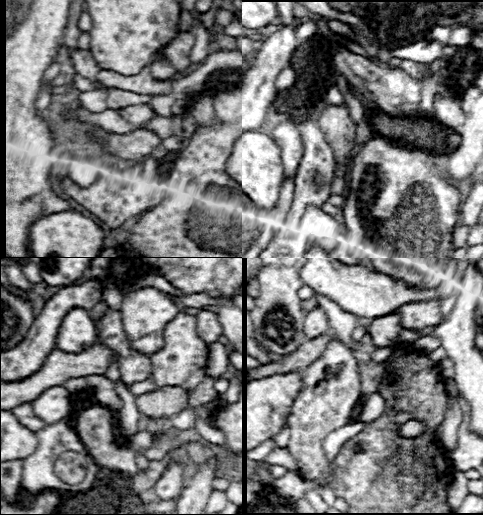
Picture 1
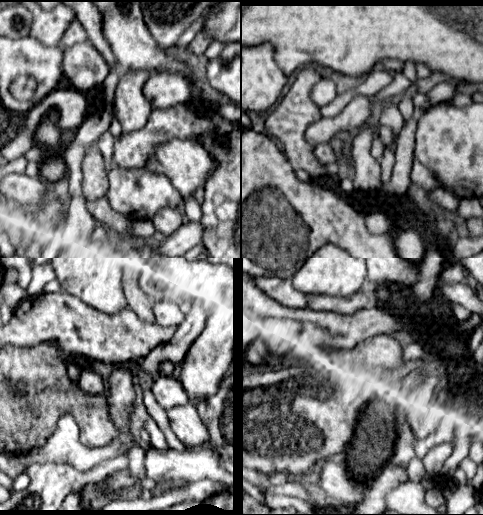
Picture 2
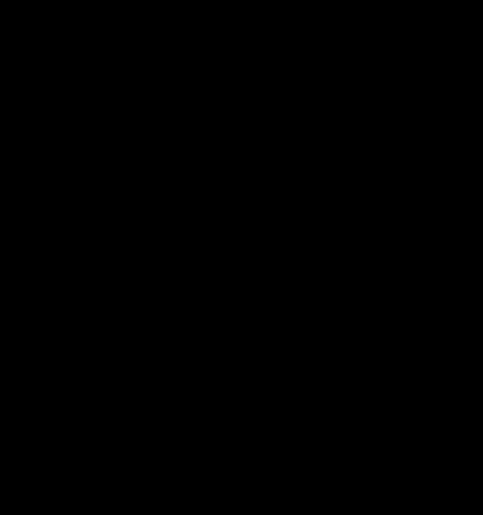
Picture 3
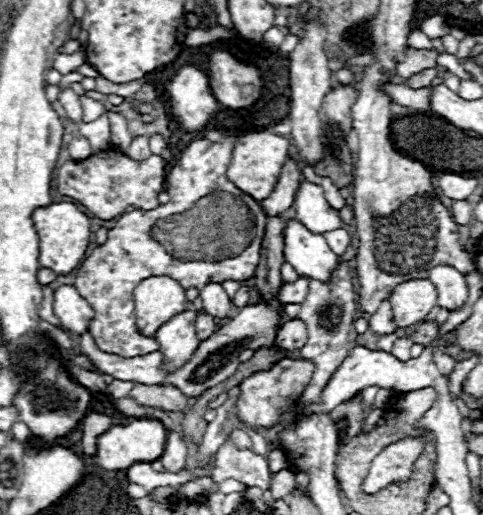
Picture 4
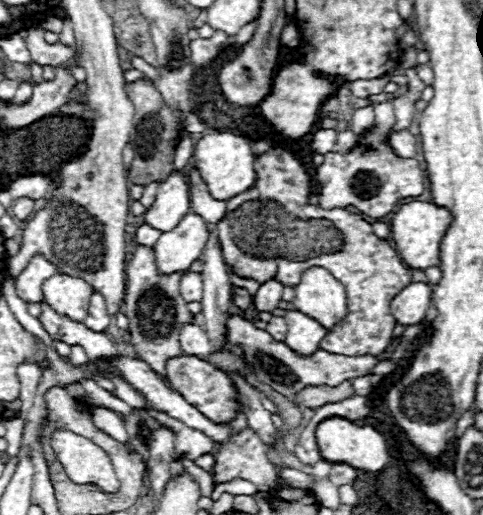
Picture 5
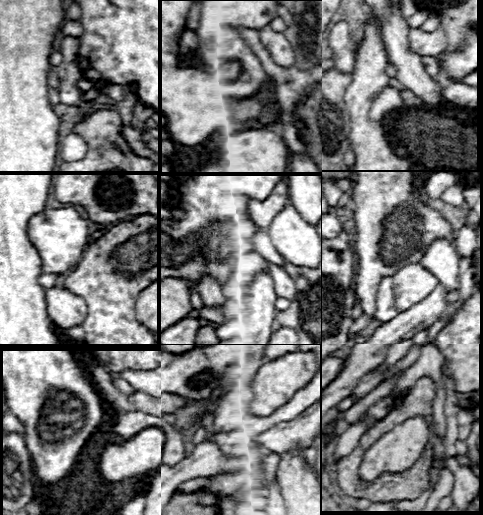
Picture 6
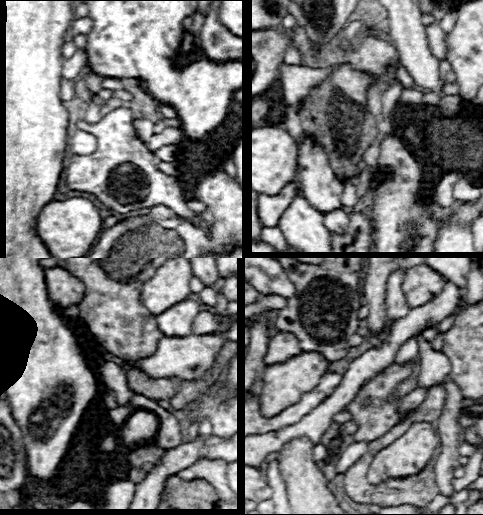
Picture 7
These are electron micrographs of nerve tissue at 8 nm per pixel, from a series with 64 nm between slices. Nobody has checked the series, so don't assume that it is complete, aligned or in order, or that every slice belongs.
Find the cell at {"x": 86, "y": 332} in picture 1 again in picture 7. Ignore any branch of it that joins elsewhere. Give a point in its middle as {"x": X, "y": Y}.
{"x": 68, "y": 292}

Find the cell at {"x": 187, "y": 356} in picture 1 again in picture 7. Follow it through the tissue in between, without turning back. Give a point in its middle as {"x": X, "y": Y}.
{"x": 178, "y": 322}

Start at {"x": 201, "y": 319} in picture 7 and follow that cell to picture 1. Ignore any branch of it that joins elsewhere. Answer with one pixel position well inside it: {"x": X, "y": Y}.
{"x": 210, "y": 329}

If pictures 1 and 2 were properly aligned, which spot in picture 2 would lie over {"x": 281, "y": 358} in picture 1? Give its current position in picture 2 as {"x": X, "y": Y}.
{"x": 135, "y": 285}

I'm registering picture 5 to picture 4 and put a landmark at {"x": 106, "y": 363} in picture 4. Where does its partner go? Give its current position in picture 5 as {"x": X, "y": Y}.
{"x": 376, "y": 363}

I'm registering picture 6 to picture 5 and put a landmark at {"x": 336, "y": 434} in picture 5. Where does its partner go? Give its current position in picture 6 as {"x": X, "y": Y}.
{"x": 149, "y": 446}

